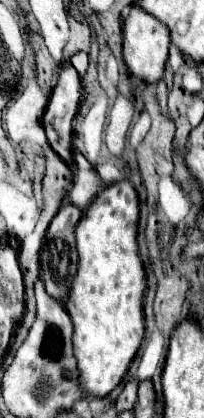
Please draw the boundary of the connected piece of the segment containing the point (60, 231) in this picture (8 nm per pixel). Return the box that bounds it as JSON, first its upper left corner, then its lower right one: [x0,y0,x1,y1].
[41,203,81,303]

